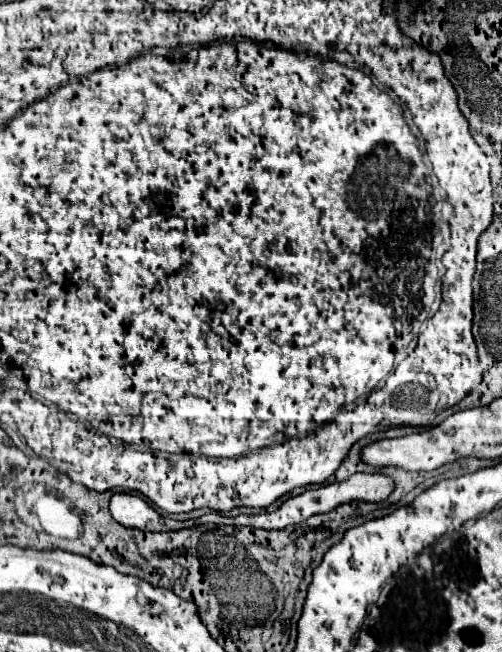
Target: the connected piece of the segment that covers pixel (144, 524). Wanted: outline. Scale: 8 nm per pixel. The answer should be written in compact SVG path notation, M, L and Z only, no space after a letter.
M117 492L111 498L109 504L111 516L127 526L127 528L139 528L139 530L147 530L147 532L169 532L169 530L181 530L181 528L191 528L197 524L205 524L205 522L217 522L223 524L223 516L211 512L205 514L201 518L195 520L185 520L185 522L177 522L173 518L165 518L161 514L157 514L143 498L135 496L135 494L127 494L127 492Z

